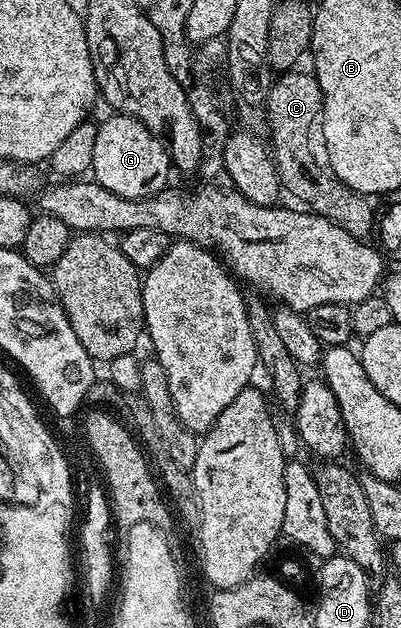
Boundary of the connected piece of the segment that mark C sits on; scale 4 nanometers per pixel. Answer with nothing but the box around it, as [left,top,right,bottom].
[267,70,377,238]

